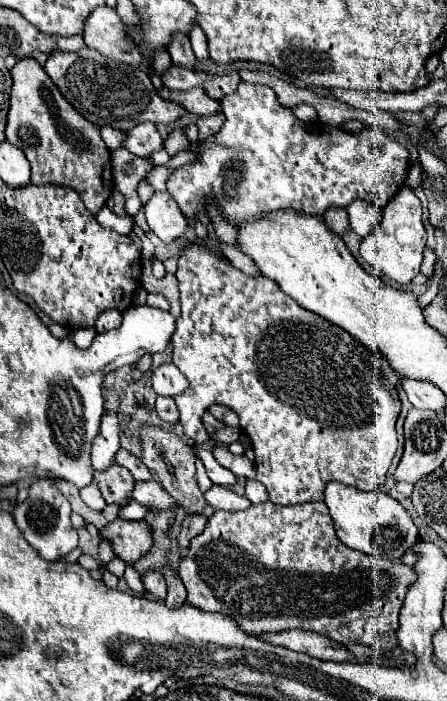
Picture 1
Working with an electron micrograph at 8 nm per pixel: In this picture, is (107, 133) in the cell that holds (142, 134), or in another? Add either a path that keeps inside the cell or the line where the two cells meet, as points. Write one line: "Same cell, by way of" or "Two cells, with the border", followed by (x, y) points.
Two cells, with the border (122, 147), (125, 138), (125, 131)

